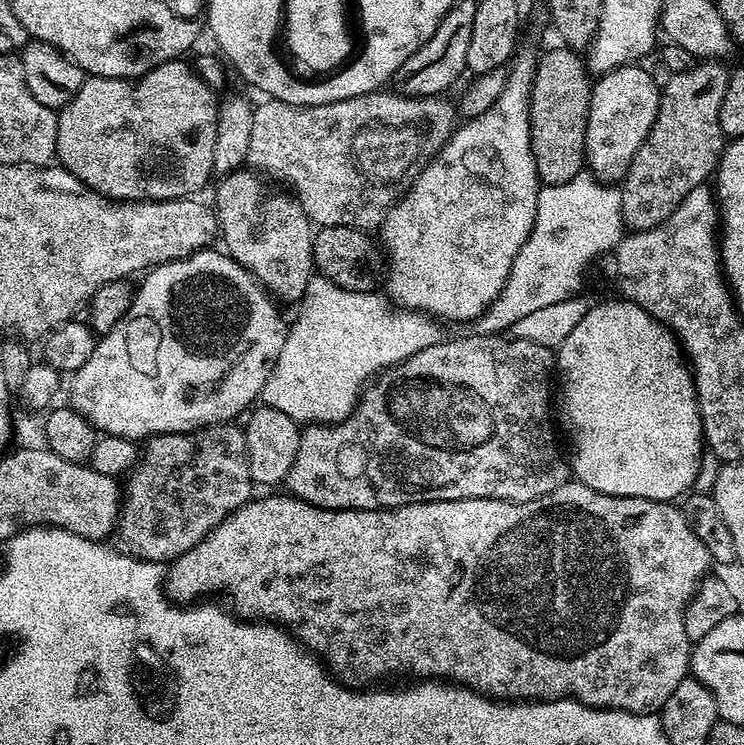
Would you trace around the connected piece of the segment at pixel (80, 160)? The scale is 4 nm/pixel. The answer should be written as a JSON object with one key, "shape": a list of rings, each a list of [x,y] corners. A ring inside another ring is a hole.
{"shape":[[[187,59],[171,60],[160,64],[154,70],[150,70],[145,76],[131,80],[119,80],[118,78],[106,78],[105,76],[88,76],[84,81],[82,90],[71,102],[59,109],[56,121],[58,122],[58,138],[56,139],[56,160],[59,167],[66,169],[74,178],[78,178],[90,190],[98,194],[108,196],[112,200],[182,200],[197,195],[199,188],[208,184],[208,179],[213,179],[214,144],[218,134],[219,108],[217,93],[208,85]]]}

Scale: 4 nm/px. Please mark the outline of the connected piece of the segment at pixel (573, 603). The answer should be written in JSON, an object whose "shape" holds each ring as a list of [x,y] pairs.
{"shape":[[[572,478],[568,483],[558,486],[550,494],[540,496],[537,500],[523,500],[516,504],[513,500],[487,500],[486,498],[470,498],[469,500],[435,500],[429,504],[403,504],[397,508],[379,508],[378,510],[354,510],[353,508],[316,508],[313,504],[307,504],[305,500],[298,500],[291,494],[284,496],[260,496],[248,501],[238,510],[234,510],[221,522],[218,527],[206,534],[198,546],[186,550],[177,560],[167,565],[163,589],[168,594],[168,599],[181,605],[187,606],[201,598],[208,598],[211,592],[225,592],[232,596],[230,608],[240,619],[249,622],[267,622],[278,624],[285,632],[296,637],[313,656],[317,657],[321,664],[328,669],[329,673],[342,684],[357,690],[367,689],[369,686],[379,685],[387,676],[412,676],[408,678],[439,678],[444,682],[459,684],[465,688],[472,688],[475,692],[481,692],[484,696],[491,696],[493,700],[505,702],[535,702],[537,700],[581,700],[592,708],[617,708],[623,712],[633,712],[635,716],[647,716],[659,713],[663,708],[666,698],[674,694],[678,682],[682,682],[690,672],[690,642],[686,638],[686,622],[684,611],[692,601],[692,595],[700,587],[700,581],[709,575],[714,562],[702,546],[702,541],[690,530],[690,522],[686,522],[683,511],[675,503],[667,500],[647,500],[646,498],[634,498],[633,496],[611,496],[602,494],[598,490],[590,490],[590,486],[581,484],[579,480]]]}

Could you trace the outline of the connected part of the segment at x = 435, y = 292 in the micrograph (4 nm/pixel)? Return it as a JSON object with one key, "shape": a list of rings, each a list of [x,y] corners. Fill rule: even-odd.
{"shape":[[[535,55],[519,56],[515,57],[508,82],[504,89],[499,89],[491,108],[465,119],[442,151],[421,170],[412,187],[384,215],[378,235],[388,255],[386,295],[401,309],[423,312],[440,322],[476,321],[492,305],[494,298],[498,298],[502,286],[506,286],[510,266],[514,266],[518,250],[522,250],[526,238],[530,238],[542,187],[532,153],[528,113],[538,60]]]}

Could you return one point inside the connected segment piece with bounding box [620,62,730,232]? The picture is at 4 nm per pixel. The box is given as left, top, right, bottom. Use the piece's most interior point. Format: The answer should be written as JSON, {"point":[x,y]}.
{"point":[684,146]}

